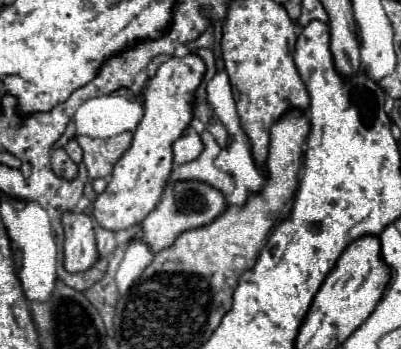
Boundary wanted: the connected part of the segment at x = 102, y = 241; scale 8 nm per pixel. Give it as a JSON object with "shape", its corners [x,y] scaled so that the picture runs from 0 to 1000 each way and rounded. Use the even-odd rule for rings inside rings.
{"shape":[[[237,633],[237,673],[242,673],[242,713],[247,713],[247,731],[252,736],[267,736],[272,725],[287,719],[292,696],[287,696],[287,668],[252,650],[242,633]]]}

